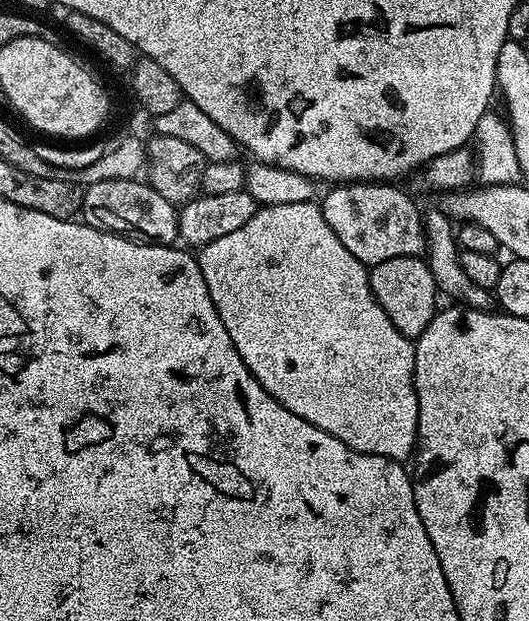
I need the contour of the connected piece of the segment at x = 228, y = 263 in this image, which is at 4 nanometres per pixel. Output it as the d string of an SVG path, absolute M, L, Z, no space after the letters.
M312 201L296 202L292 205L269 205L260 207L259 211L245 222L245 226L232 230L217 242L209 242L205 247L198 249L197 259L199 269L205 278L205 286L209 286L209 298L213 298L213 306L225 322L225 331L229 338L233 338L233 346L237 354L241 354L241 362L253 374L253 378L263 380L267 376L287 376L287 396L279 384L266 385L267 393L279 400L285 410L297 414L297 418L309 418L313 426L325 430L325 434L333 434L345 446L365 454L377 454L390 460L407 462L412 459L417 447L417 433L419 430L419 403L415 393L415 345L412 337L401 334L393 322L389 322L389 314L381 310L377 298L371 289L371 274L368 265L362 264L345 246L341 246L341 238L329 230L329 222L325 222L323 209Z

